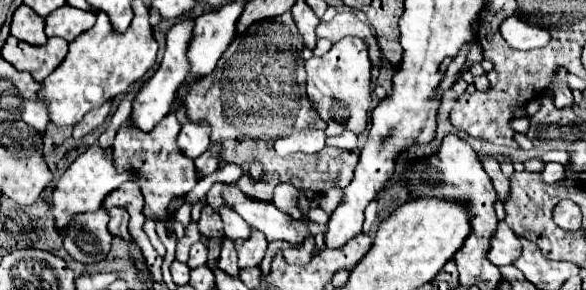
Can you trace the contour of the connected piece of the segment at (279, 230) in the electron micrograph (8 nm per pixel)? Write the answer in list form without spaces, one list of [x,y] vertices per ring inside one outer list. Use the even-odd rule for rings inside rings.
[[[228,185],[224,189],[224,201],[256,231],[264,233],[264,237],[268,239],[268,243],[272,241],[286,241],[290,245],[302,245],[306,237],[316,237],[318,233],[326,233],[326,225],[318,225],[318,223],[304,223],[304,221],[294,221],[290,215],[282,213],[280,209],[276,209],[272,203],[264,203],[264,201],[256,201],[256,199],[250,199],[246,195],[242,195],[234,185]]]

